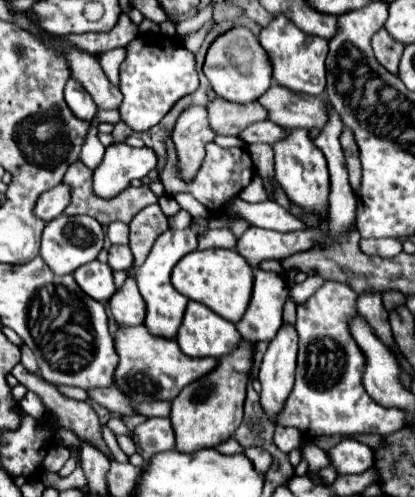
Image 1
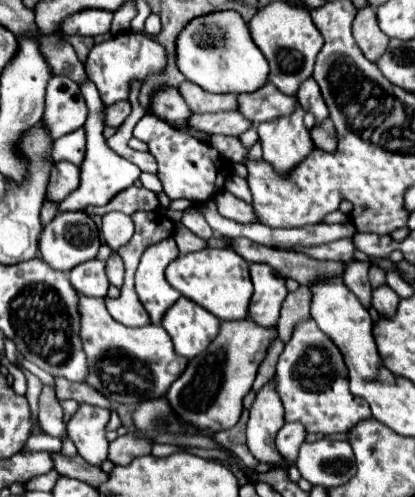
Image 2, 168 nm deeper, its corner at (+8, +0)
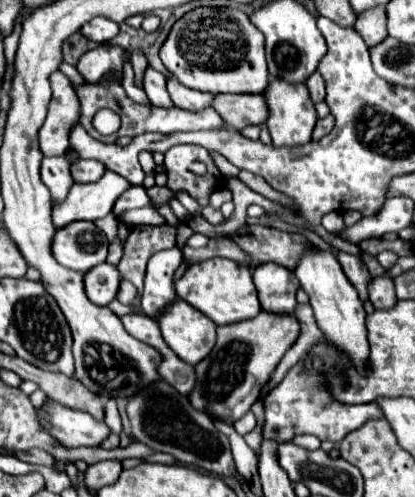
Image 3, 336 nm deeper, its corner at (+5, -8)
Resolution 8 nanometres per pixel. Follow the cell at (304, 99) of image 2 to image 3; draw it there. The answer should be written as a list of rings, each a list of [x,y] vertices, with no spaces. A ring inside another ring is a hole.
[[[313,72],[309,78],[307,78],[307,88],[309,88],[309,92],[311,92],[311,100],[315,102],[315,104],[319,104],[319,102],[323,102],[325,100],[325,80],[323,80],[323,76],[319,74],[319,72]]]

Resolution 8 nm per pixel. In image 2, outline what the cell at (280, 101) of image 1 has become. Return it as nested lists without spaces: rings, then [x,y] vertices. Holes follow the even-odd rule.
[[[264,84],[260,90],[250,94],[240,94],[240,114],[250,120],[254,126],[260,122],[276,120],[280,116],[290,116],[296,110],[296,96],[284,96],[278,88],[272,88],[272,84]]]

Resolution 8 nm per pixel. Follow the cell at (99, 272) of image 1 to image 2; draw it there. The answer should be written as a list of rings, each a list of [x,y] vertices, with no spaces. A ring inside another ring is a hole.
[[[88,260],[70,270],[70,284],[82,296],[100,296],[104,298],[108,292],[108,278],[104,272],[104,262]]]

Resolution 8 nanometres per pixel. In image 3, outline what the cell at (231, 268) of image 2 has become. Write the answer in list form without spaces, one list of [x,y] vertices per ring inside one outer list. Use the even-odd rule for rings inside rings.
[[[211,258],[211,260],[189,266],[183,278],[175,284],[175,292],[179,298],[189,302],[193,308],[201,310],[219,326],[249,320],[261,312],[251,270],[227,258]]]

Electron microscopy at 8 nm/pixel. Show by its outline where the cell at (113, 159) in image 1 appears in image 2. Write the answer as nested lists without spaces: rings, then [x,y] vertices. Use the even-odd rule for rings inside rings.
[[[84,82],[84,84],[80,86],[80,90],[82,90],[84,100],[86,100],[88,110],[90,110],[88,120],[86,120],[86,124],[84,124],[84,128],[86,128],[86,138],[88,138],[88,150],[86,150],[86,158],[84,158],[84,162],[82,162],[82,180],[80,180],[80,186],[78,186],[66,200],[60,202],[58,210],[62,210],[62,212],[66,212],[66,210],[82,210],[82,208],[86,208],[86,206],[90,206],[90,204],[92,204],[92,206],[104,206],[104,204],[108,204],[118,192],[130,188],[130,186],[138,180],[138,176],[140,176],[140,168],[138,168],[136,164],[132,164],[130,160],[118,156],[118,154],[116,154],[112,148],[108,148],[108,144],[106,144],[106,138],[103,136],[103,129],[105,127],[104,104],[102,104],[102,100],[100,100],[100,94],[98,94],[96,86],[94,86],[92,82]]]

